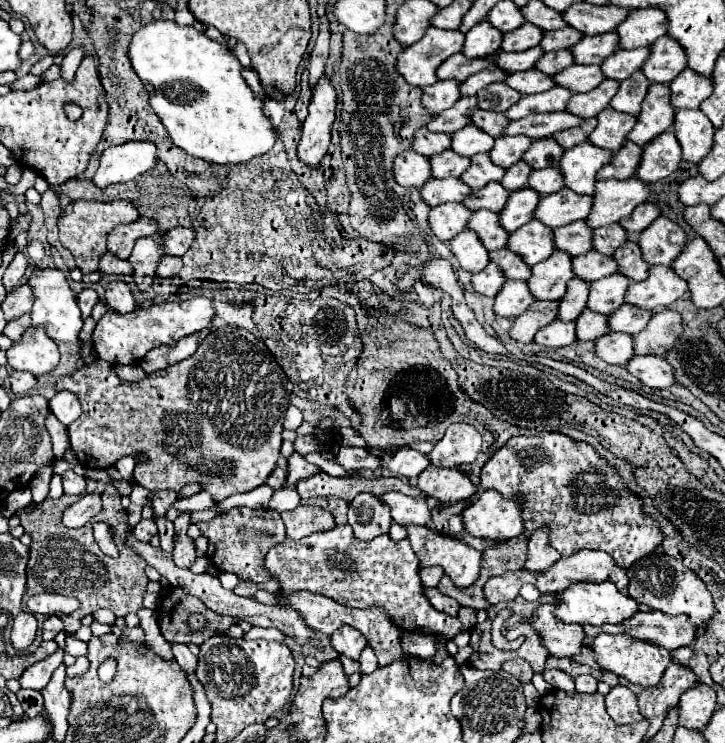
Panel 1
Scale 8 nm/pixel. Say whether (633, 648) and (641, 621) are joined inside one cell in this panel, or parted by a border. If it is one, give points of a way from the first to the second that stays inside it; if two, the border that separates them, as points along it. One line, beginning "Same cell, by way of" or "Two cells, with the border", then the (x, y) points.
Two cells, with the border (595, 638), (601, 633), (625, 634), (635, 639), (655, 644), (660, 648), (668, 649), (670, 652)

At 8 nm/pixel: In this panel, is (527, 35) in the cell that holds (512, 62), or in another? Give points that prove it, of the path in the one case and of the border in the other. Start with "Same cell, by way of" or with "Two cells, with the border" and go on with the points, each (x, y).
Two cells, with the border (500, 51), (523, 52), (528, 51), (529, 49), (532, 49), (533, 47), (536, 47), (538, 44), (540, 44)

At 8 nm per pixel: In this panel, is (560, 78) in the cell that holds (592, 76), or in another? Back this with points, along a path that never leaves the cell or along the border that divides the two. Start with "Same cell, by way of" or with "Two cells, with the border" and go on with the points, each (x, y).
Same cell, by way of (577, 84)

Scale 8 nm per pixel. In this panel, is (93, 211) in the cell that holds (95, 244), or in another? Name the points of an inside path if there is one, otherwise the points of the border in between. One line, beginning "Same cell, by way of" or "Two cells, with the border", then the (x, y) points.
Same cell, by way of (90, 228)

